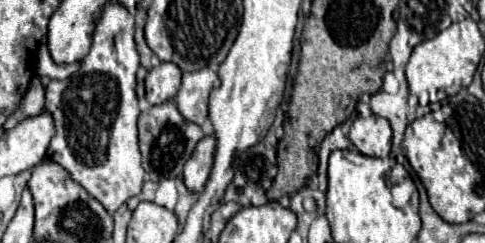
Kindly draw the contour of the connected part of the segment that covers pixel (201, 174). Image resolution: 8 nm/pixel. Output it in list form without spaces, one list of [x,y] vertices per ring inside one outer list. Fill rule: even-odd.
[[[213,135],[201,139],[185,163],[183,183],[191,193],[201,193],[201,185],[205,185],[205,177],[209,177],[209,161],[213,161]]]

